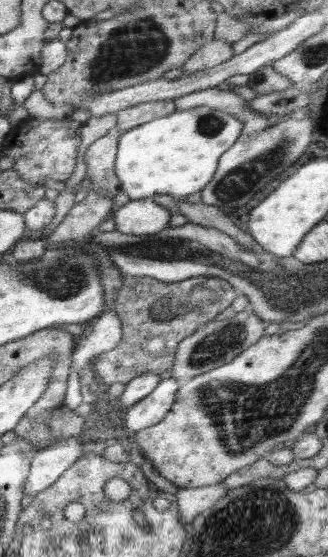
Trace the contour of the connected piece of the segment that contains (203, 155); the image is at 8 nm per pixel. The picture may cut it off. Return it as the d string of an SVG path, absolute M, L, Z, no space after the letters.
M201 106L186 109L185 111L179 111L176 109L174 112L171 112L171 115L151 120L150 123L143 123L143 125L139 125L138 127L121 134L119 136L117 159L114 164L114 171L116 172L118 181L120 182L120 190L127 194L130 200L146 198L155 199L156 195L159 194L169 195L173 198L186 198L194 193L201 192L212 181L221 155L237 142L237 138L241 135L242 128L243 125L241 120L236 119L233 115L229 115L227 112L212 107Z

